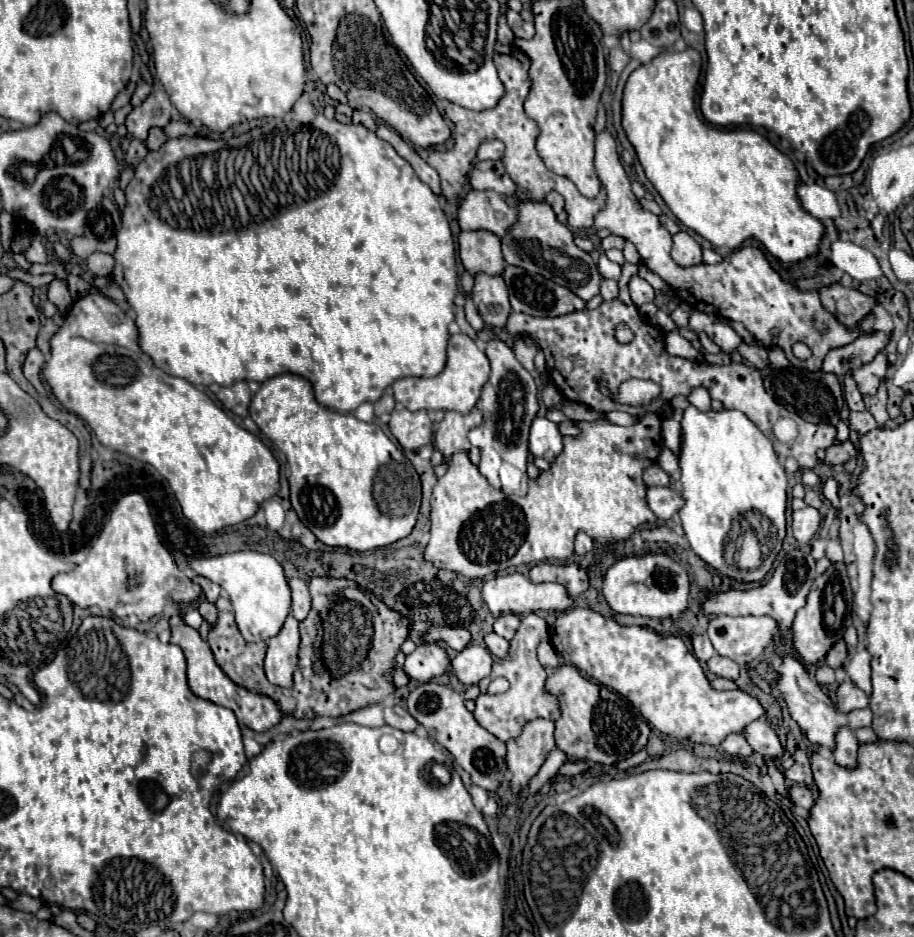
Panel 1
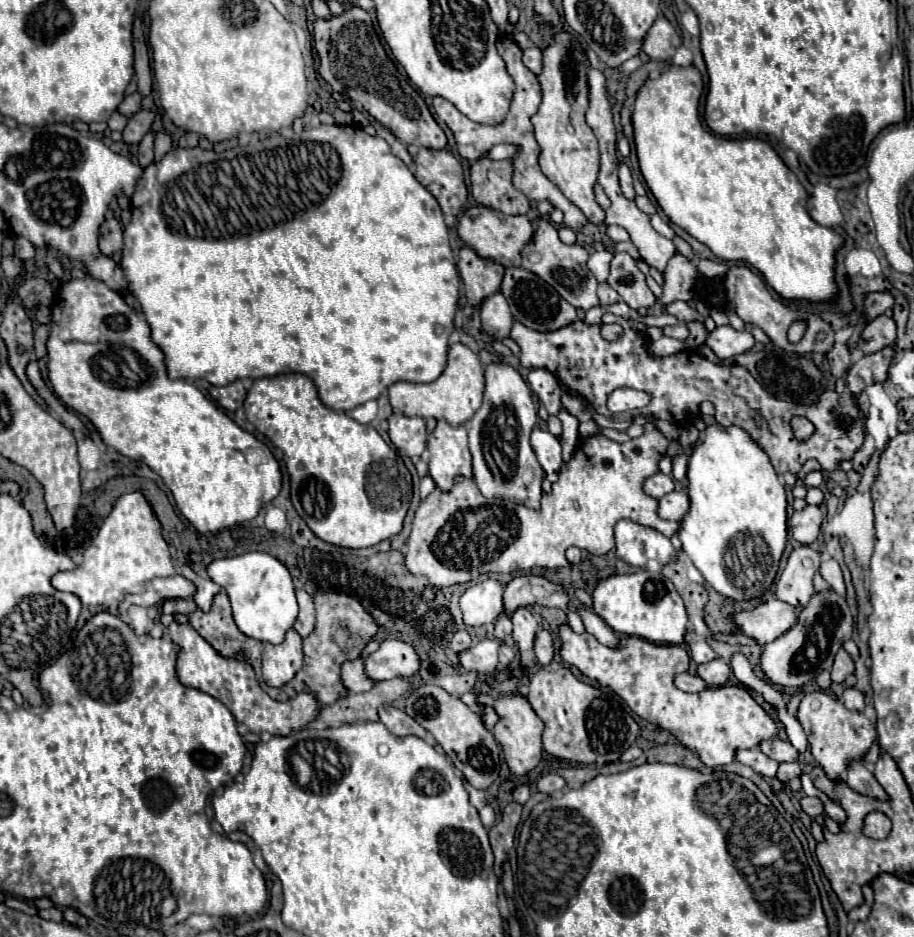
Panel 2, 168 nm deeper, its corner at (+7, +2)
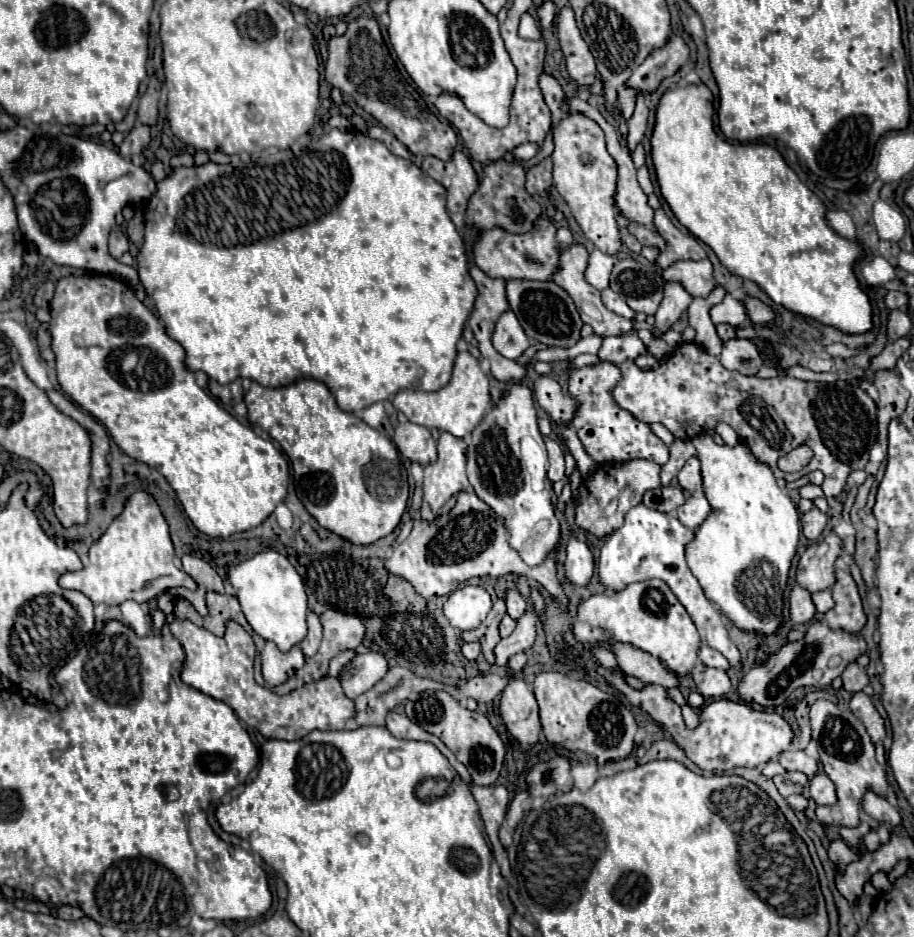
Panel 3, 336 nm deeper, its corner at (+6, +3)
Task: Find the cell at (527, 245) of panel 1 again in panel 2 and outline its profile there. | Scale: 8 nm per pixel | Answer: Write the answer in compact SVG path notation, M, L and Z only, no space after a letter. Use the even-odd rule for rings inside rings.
M543 217L533 219L533 227L535 227L533 237L521 251L521 267L529 269L537 277L541 277L549 285L553 285L553 289L557 289L557 293L561 297L565 297L565 301L569 301L577 309L587 311L587 309L599 305L599 299L595 295L597 279L595 277L589 279L589 269L587 269L589 253L581 245L561 243L555 225L551 221L547 221L547 219L543 219Z

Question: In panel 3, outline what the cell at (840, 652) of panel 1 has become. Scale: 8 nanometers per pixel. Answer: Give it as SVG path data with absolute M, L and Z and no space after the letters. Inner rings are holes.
M856 662L848 664L846 670L842 672L842 682L844 682L844 690L848 692L862 692L868 686L868 674L864 668L860 668Z

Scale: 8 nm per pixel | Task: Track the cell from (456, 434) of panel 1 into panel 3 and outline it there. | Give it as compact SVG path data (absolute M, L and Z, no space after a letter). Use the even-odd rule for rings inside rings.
M448 432L440 434L438 440L438 460L434 464L428 464L424 468L424 482L422 482L422 508L420 516L426 522L432 522L434 518L446 514L456 504L458 492L474 492L470 488L470 482L466 478L466 442L462 438L450 436Z

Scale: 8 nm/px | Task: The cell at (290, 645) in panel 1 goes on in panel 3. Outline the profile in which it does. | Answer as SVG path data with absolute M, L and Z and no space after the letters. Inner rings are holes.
M266 642L262 650L262 674L270 688L286 682L298 668L302 668L304 656L298 646L290 652L280 652L274 642Z

